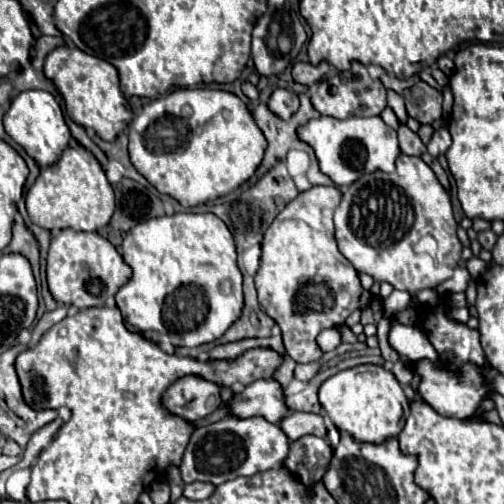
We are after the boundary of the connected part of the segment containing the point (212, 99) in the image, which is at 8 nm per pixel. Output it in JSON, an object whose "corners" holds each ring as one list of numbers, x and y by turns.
{"corners":[[179,88,145,104,141,114,129,124,129,154,133,166,149,184,189,208,225,196,247,182,265,154,265,136,257,132,251,112,235,94,213,88]]}

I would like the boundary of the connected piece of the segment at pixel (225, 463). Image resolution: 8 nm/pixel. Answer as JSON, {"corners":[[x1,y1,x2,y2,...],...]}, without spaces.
{"corners":[[227,416,219,422,201,426,191,434,179,470,185,484,209,482,213,486,219,486,239,476,253,476,257,472,277,468,277,464,285,460,287,450,289,440,285,440,285,432,281,432,279,424,269,424,263,416,253,416,245,420,237,416]]}

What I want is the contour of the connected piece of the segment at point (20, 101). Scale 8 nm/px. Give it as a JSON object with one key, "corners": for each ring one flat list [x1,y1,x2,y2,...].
{"corners":[[25,90,13,102,7,114,3,116,5,132,25,148,25,152,41,166,51,166,61,158,61,152,71,140,71,132,65,124,63,110,59,102,45,90]]}

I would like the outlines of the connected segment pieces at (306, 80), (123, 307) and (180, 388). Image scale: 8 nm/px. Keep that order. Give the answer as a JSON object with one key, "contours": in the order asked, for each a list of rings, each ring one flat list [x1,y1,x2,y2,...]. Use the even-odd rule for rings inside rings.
{"contours":[[[297,62,293,66,293,80,299,82,299,84,303,84,303,86,311,86,311,84,319,82,325,76,327,70,329,70,329,64,327,62,321,62,319,66]],[[173,214,139,222,137,228,127,232,121,248,125,262,133,268,133,276,117,292,117,306,123,320,151,342,171,342,173,346,193,348,223,336,241,316,243,292,233,236,225,222,215,214]],[[183,376,163,396,163,404,171,414,197,422,215,412,221,404,221,388,199,376]]]}

